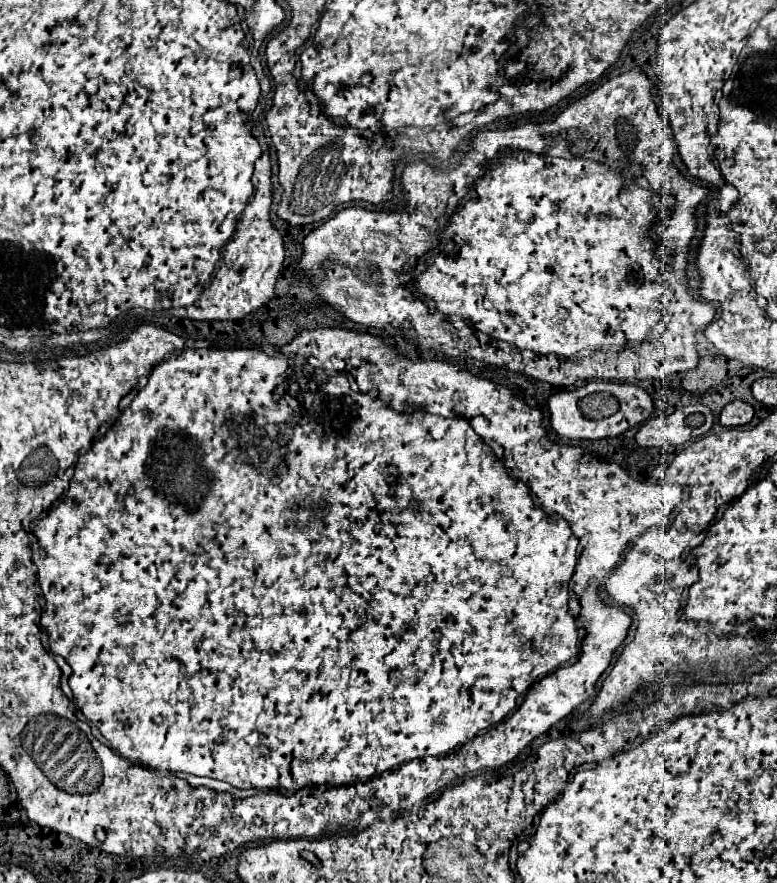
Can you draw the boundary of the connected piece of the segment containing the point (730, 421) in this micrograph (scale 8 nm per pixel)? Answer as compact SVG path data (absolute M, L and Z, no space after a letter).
M732 401L722 409L718 421L726 427L738 427L738 425L748 423L752 419L752 415L754 415L752 405L744 403L744 401Z

